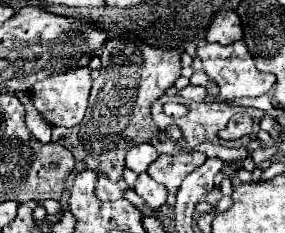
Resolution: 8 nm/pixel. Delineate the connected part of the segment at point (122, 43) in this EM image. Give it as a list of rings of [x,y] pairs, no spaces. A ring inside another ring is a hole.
[[[134,36],[108,40],[100,52],[102,68],[100,76],[92,82],[84,122],[74,128],[52,128],[52,142],[66,146],[76,158],[75,168],[66,179],[62,198],[70,197],[73,180],[83,170],[102,172],[108,180],[122,180],[126,152],[134,144],[150,142],[156,132],[156,124],[150,116],[154,100],[174,86],[182,70],[180,50],[160,50]]]

